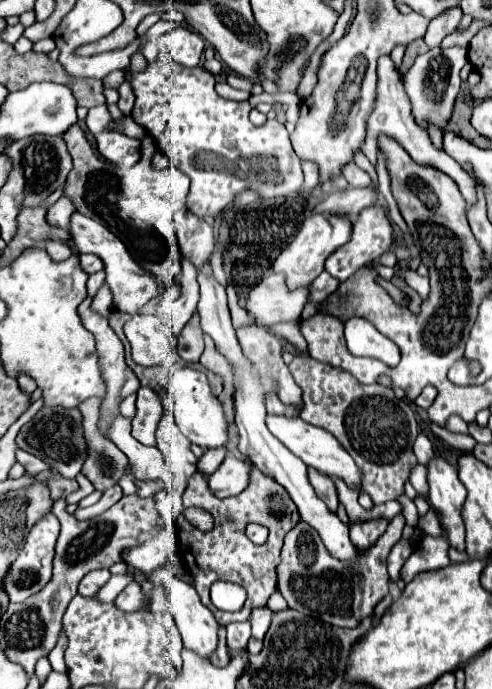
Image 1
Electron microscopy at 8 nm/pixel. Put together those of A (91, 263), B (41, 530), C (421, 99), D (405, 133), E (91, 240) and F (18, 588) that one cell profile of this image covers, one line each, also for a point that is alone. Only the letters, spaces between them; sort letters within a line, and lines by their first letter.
A
B F
C
D
E

